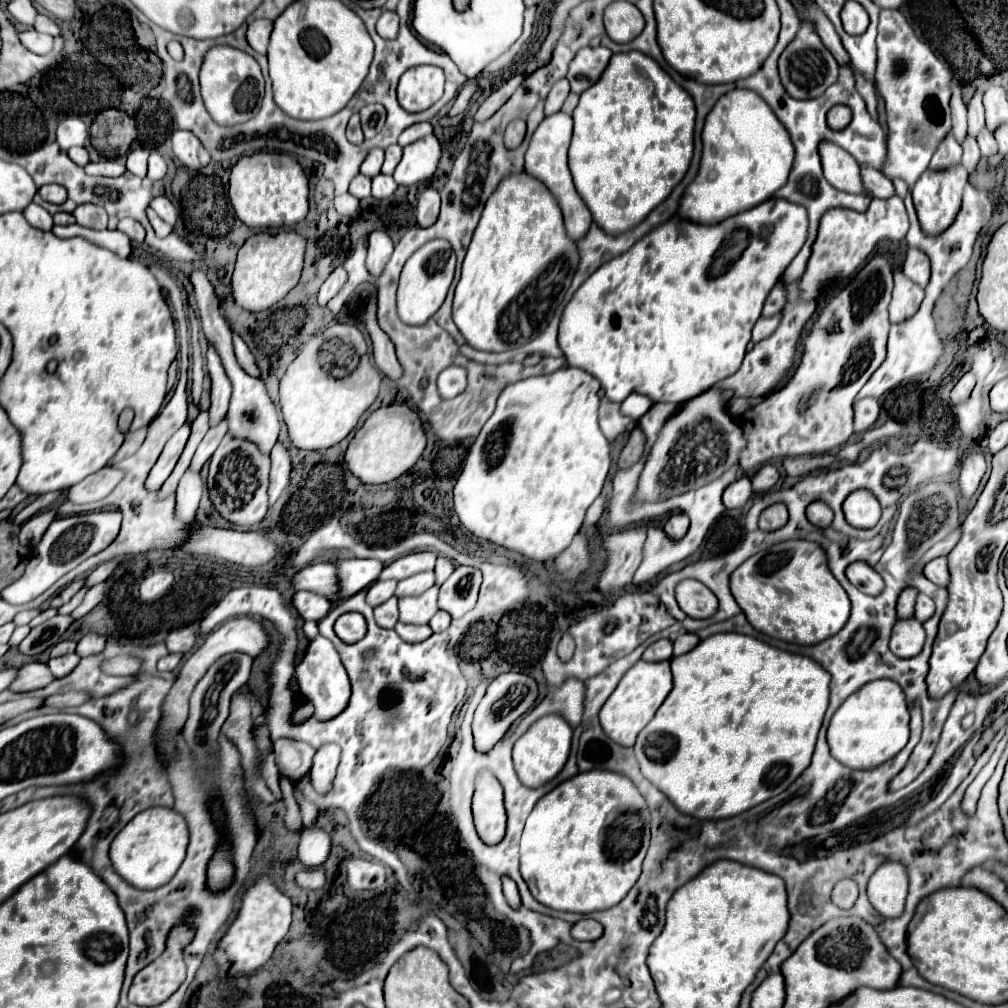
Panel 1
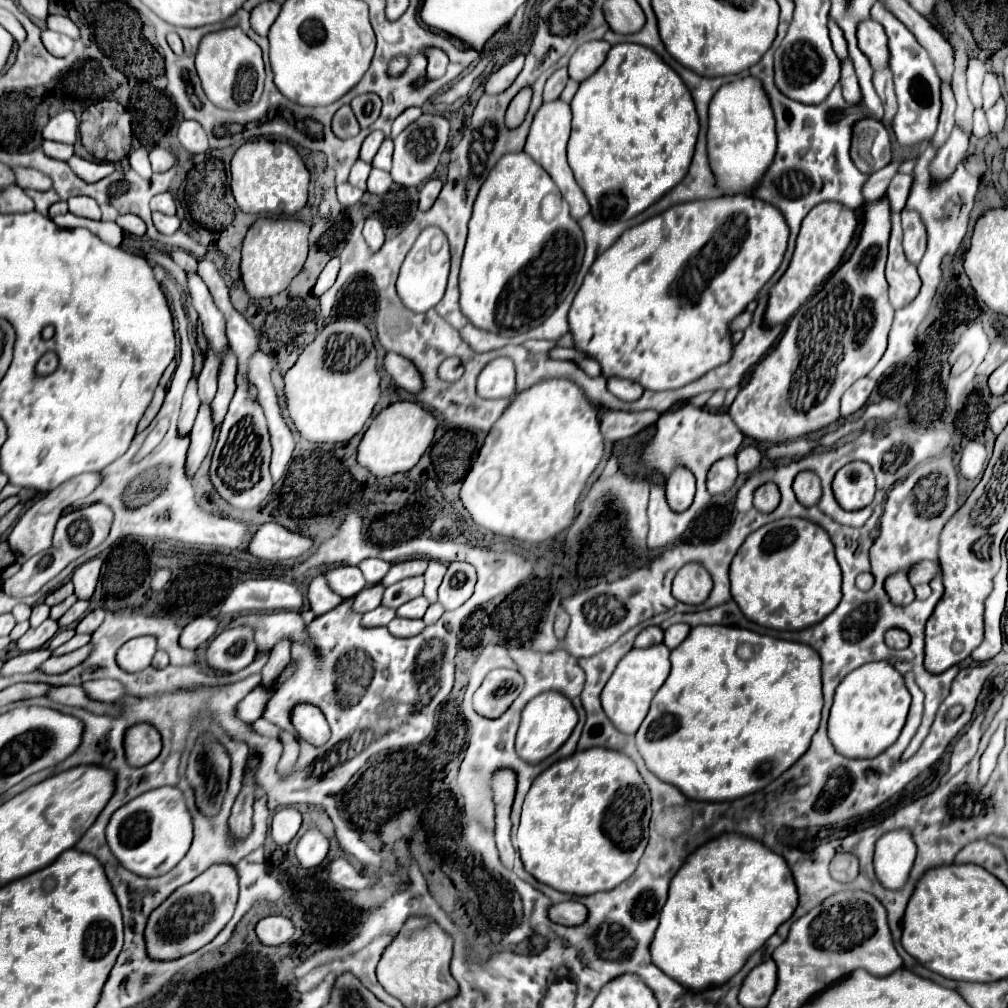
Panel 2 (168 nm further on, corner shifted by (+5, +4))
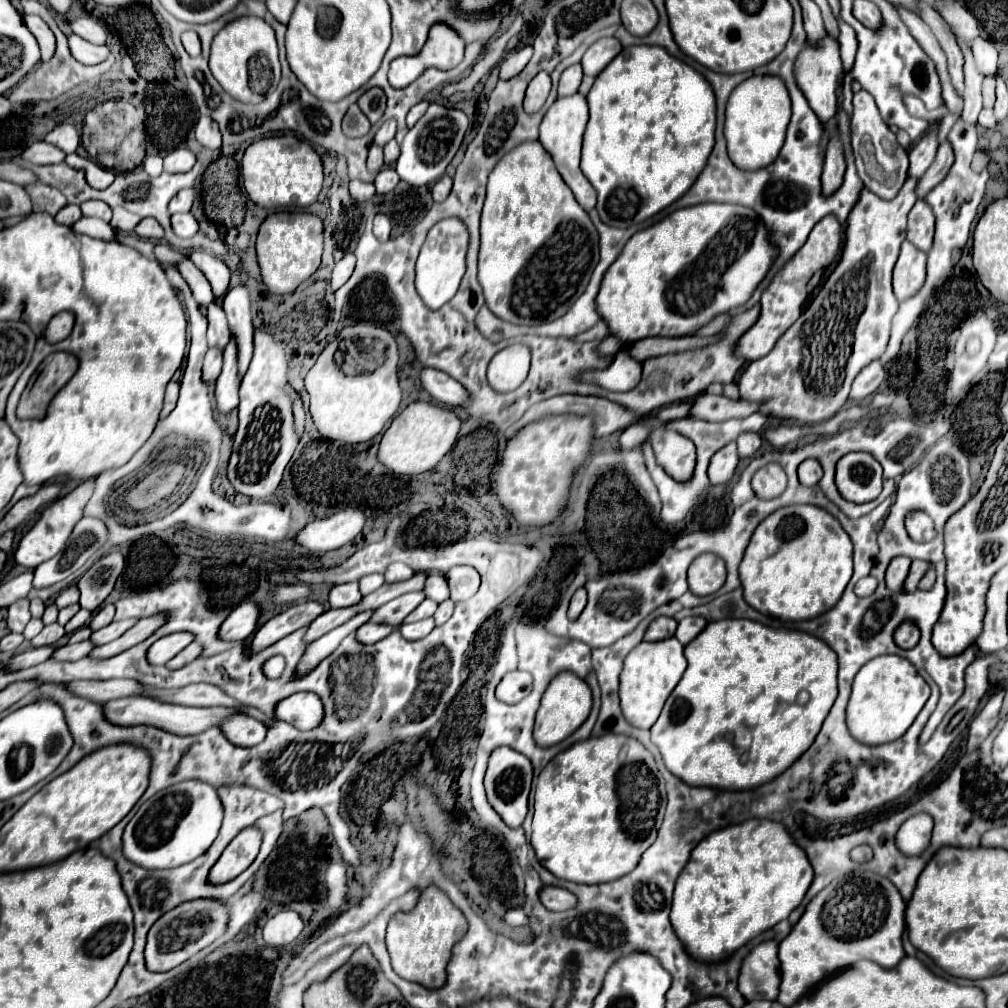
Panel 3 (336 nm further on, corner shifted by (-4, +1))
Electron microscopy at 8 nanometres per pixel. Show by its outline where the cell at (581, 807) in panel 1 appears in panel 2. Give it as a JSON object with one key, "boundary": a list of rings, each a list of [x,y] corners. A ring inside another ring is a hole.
{"boundary":[[[588,748],[582,752],[574,752],[564,760],[558,760],[534,780],[524,800],[522,820],[516,834],[518,852],[524,868],[538,882],[558,892],[574,896],[608,892],[634,874],[648,842],[648,820],[650,792],[642,782],[636,764],[622,752]]]}

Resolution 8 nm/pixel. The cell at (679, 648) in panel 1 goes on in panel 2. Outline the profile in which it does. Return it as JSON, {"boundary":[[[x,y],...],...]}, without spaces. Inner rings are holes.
{"boundary":[[[674,624],[674,626],[670,626],[670,628],[664,632],[664,644],[666,644],[670,650],[674,650],[678,644],[682,644],[682,642],[686,640],[688,632],[690,632],[690,626],[688,626],[688,624]]]}

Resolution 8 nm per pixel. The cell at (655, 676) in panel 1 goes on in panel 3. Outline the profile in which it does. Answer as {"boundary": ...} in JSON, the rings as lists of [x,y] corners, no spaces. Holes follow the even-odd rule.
{"boundary":[[[669,637],[657,643],[641,641],[625,657],[625,667],[619,677],[621,681],[619,697],[621,697],[621,709],[625,713],[625,719],[633,727],[649,729],[657,721],[667,697],[671,695],[675,685],[681,681],[685,669],[687,669],[687,659],[683,655],[683,645],[677,641],[677,637]]]}

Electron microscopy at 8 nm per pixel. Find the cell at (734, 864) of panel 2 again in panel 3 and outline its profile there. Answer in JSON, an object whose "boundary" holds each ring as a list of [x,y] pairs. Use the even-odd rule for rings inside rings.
{"boundary":[[[749,819],[709,833],[693,849],[675,885],[671,923],[695,959],[721,961],[749,939],[787,919],[801,905],[811,881],[811,863],[785,825]]]}

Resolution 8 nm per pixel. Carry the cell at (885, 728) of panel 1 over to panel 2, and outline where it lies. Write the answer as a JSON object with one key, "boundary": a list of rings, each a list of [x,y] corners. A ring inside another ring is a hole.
{"boundary":[[[870,662],[852,670],[836,688],[828,718],[828,738],[838,754],[848,758],[874,758],[892,746],[906,722],[910,694],[902,676],[888,662]]]}

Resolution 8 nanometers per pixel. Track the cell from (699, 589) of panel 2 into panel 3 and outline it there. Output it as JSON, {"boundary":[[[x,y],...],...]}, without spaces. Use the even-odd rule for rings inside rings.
{"boundary":[[[703,553],[689,567],[689,589],[695,595],[711,595],[723,587],[725,577],[725,561],[715,553]]]}

